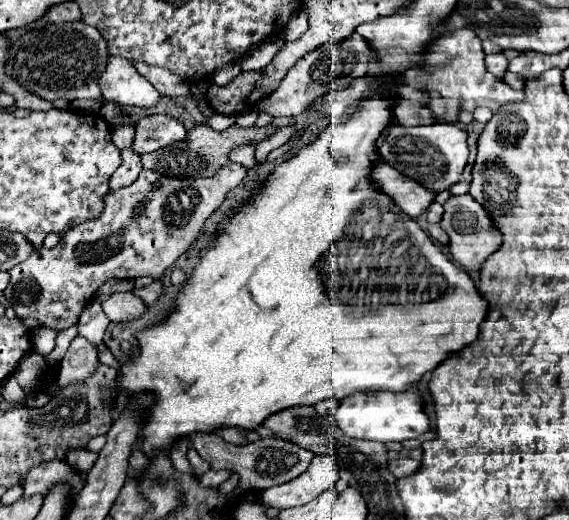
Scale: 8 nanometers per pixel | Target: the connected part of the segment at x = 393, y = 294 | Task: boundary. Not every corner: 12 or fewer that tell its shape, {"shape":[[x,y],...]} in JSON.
{"shape":[[278,165],[138,333],[152,457],[406,391],[488,301],[368,179]]}

